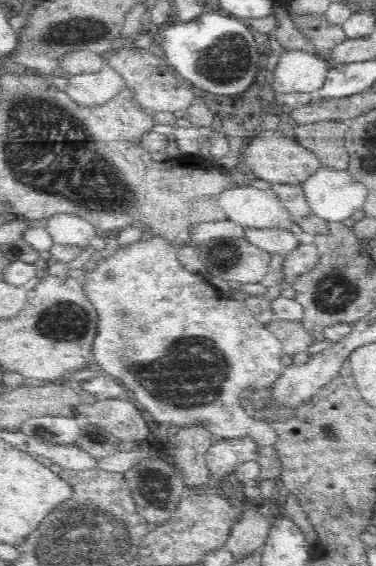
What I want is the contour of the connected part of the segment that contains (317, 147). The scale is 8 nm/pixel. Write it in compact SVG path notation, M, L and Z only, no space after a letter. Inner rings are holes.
M320 121L297 126L291 134L304 148L316 154L324 167L332 164L338 170L346 171L351 158L344 147L348 126L349 121Z

